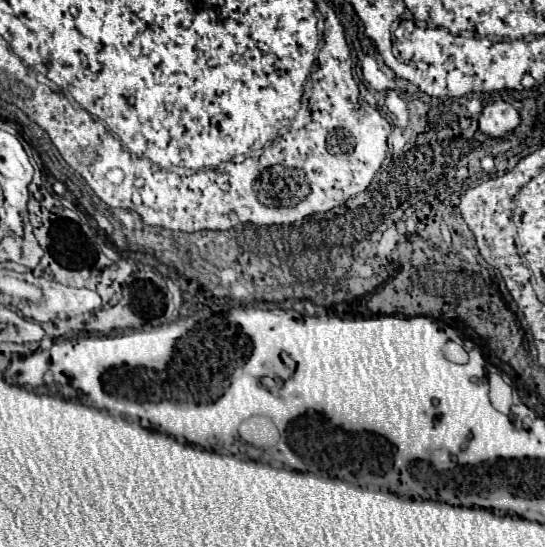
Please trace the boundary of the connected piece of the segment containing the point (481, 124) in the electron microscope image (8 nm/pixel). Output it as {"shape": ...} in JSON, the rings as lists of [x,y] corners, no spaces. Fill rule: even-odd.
{"shape":[[[508,102],[488,104],[478,120],[478,128],[488,138],[504,138],[520,124],[518,110]]]}

